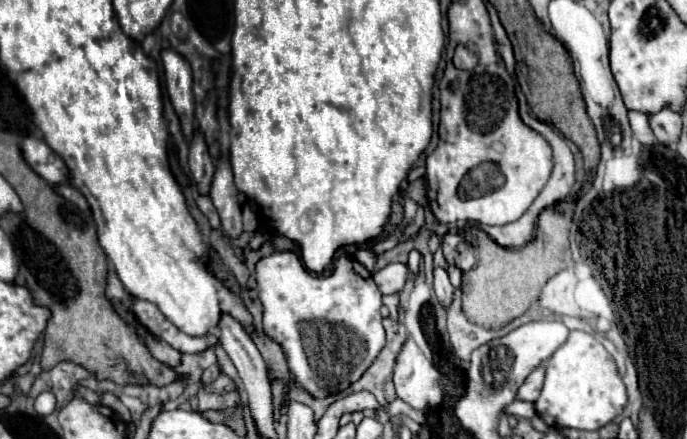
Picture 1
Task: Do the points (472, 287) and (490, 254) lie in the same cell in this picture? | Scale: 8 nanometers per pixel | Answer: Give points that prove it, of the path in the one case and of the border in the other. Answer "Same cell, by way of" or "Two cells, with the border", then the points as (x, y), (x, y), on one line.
Same cell, by way of (482, 273)

